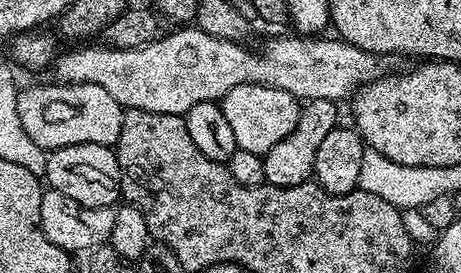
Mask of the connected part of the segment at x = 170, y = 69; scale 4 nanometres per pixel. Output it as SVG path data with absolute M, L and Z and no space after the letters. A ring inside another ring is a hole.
M184 25L173 31L176 31L173 35L165 34L150 45L138 49L118 49L108 45L103 45L104 47L77 46L80 47L77 51L72 51L69 55L61 54L55 60L55 78L62 83L102 85L102 89L106 89L106 93L110 93L110 97L114 97L114 101L118 101L125 109L133 107L150 113L184 115L202 101L223 100L224 95L230 93L230 89L234 89L234 85L250 85L251 83L270 85L274 89L286 89L286 93L290 93L301 101L310 99L341 101L340 99L344 98L347 100L361 87L379 79L386 71L385 56L358 49L339 37L324 39L325 37L284 35L281 39L266 40L261 45L260 51L251 51L244 43L210 37L210 33L201 31L195 25Z

